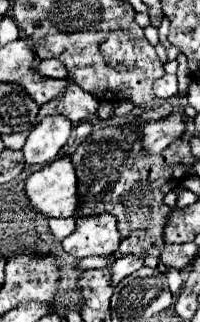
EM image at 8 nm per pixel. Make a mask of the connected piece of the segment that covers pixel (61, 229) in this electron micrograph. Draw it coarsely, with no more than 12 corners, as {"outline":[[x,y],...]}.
{"outline":[[49,219],[49,229],[63,241],[75,229],[75,219]]}

